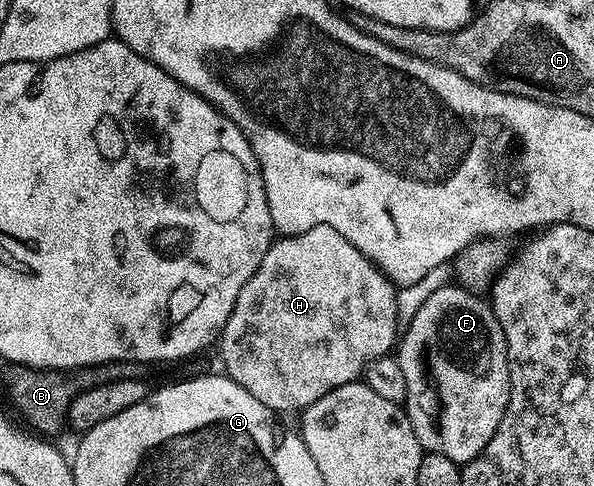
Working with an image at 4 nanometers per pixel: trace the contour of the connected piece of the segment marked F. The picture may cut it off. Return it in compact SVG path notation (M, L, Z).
M446 285L435 289L435 293L431 293L431 297L427 297L427 301L423 301L423 305L419 305L419 309L408 320L409 328L406 331L404 328L403 334L395 347L395 358L399 369L403 373L403 381L405 382L405 402L403 406L405 415L415 429L415 437L420 441L426 452L451 457L451 461L455 461L458 465L471 462L488 445L491 437L499 429L509 404L509 358L507 357L509 345L505 342L505 334L495 317L492 306L486 300L484 303L481 299L484 298L480 294L466 291L460 285Z

